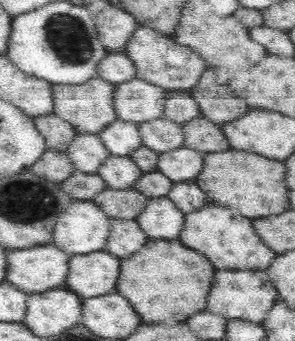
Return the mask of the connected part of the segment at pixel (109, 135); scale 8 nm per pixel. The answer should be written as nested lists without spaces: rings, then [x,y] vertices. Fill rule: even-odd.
[[[117,119],[98,132],[105,148],[111,155],[130,156],[142,144],[138,123],[125,122]]]

